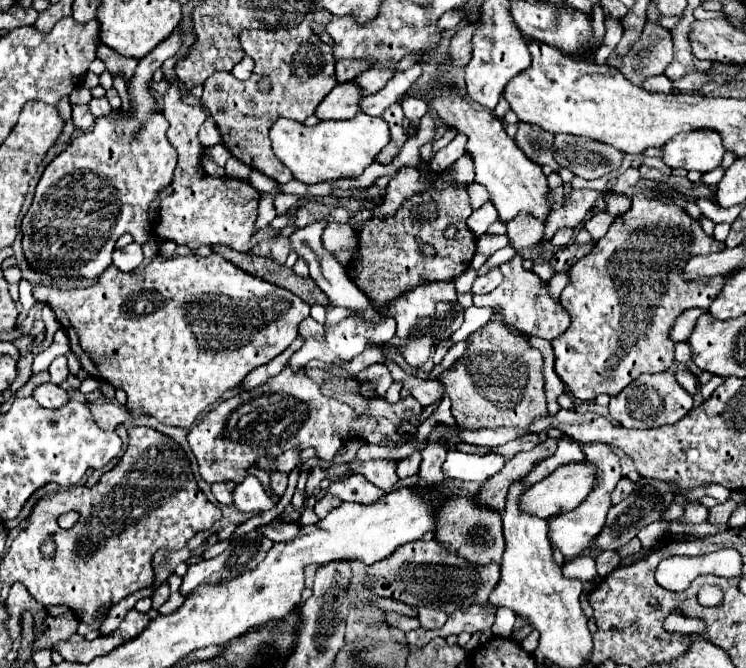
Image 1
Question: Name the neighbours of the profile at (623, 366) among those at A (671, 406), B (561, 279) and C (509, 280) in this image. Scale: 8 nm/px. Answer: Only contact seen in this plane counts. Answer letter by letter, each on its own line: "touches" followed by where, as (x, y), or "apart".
A: touches (636, 378)
B: touches (566, 284)
C: touches (569, 316)

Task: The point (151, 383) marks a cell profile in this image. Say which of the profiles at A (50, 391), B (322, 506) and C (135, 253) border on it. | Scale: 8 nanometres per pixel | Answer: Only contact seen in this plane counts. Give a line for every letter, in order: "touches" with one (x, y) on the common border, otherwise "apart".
A: apart
B: apart
C: touches (120, 269)

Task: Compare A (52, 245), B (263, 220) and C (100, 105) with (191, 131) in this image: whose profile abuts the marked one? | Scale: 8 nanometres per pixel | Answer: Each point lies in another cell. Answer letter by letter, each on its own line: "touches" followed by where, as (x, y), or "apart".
A: touches (171, 144)
B: touches (257, 213)
C: apart

